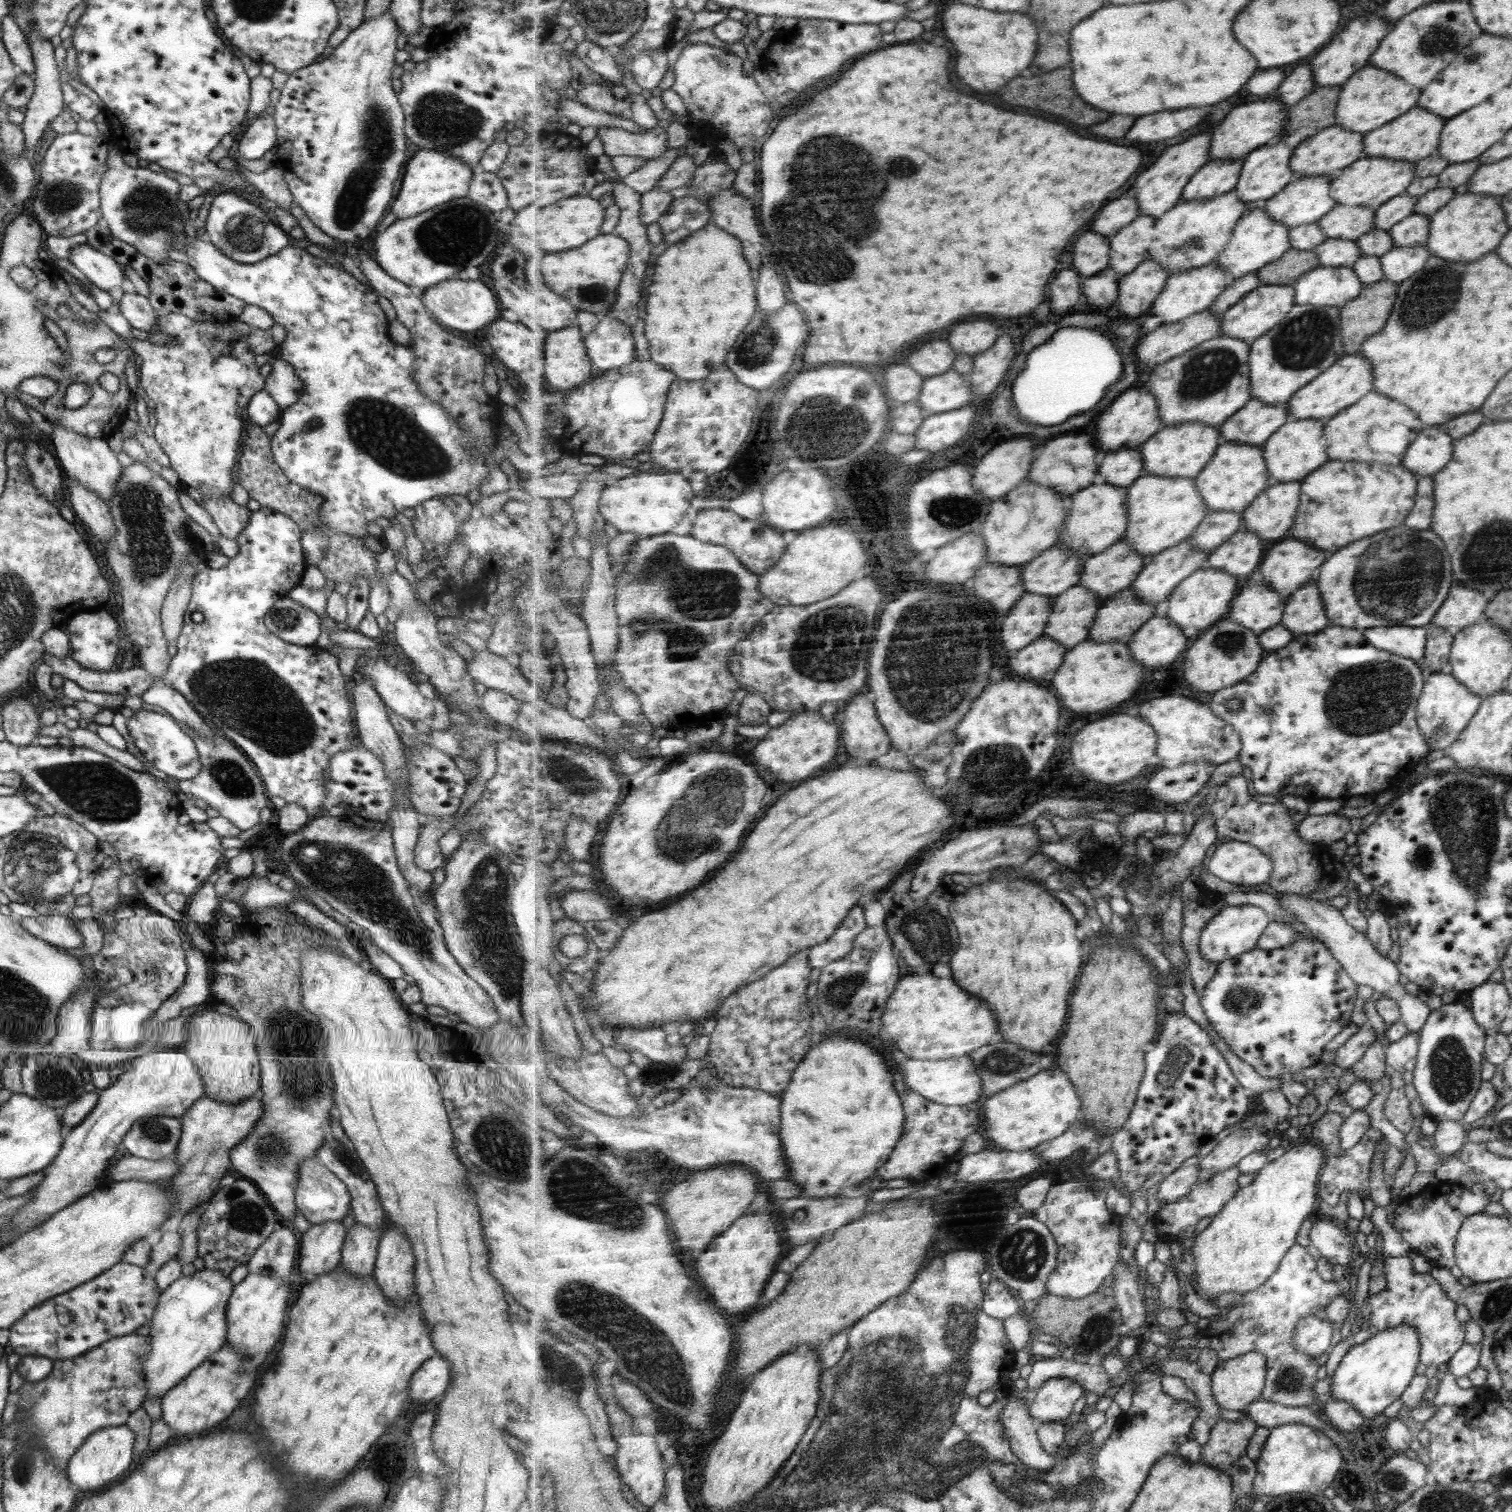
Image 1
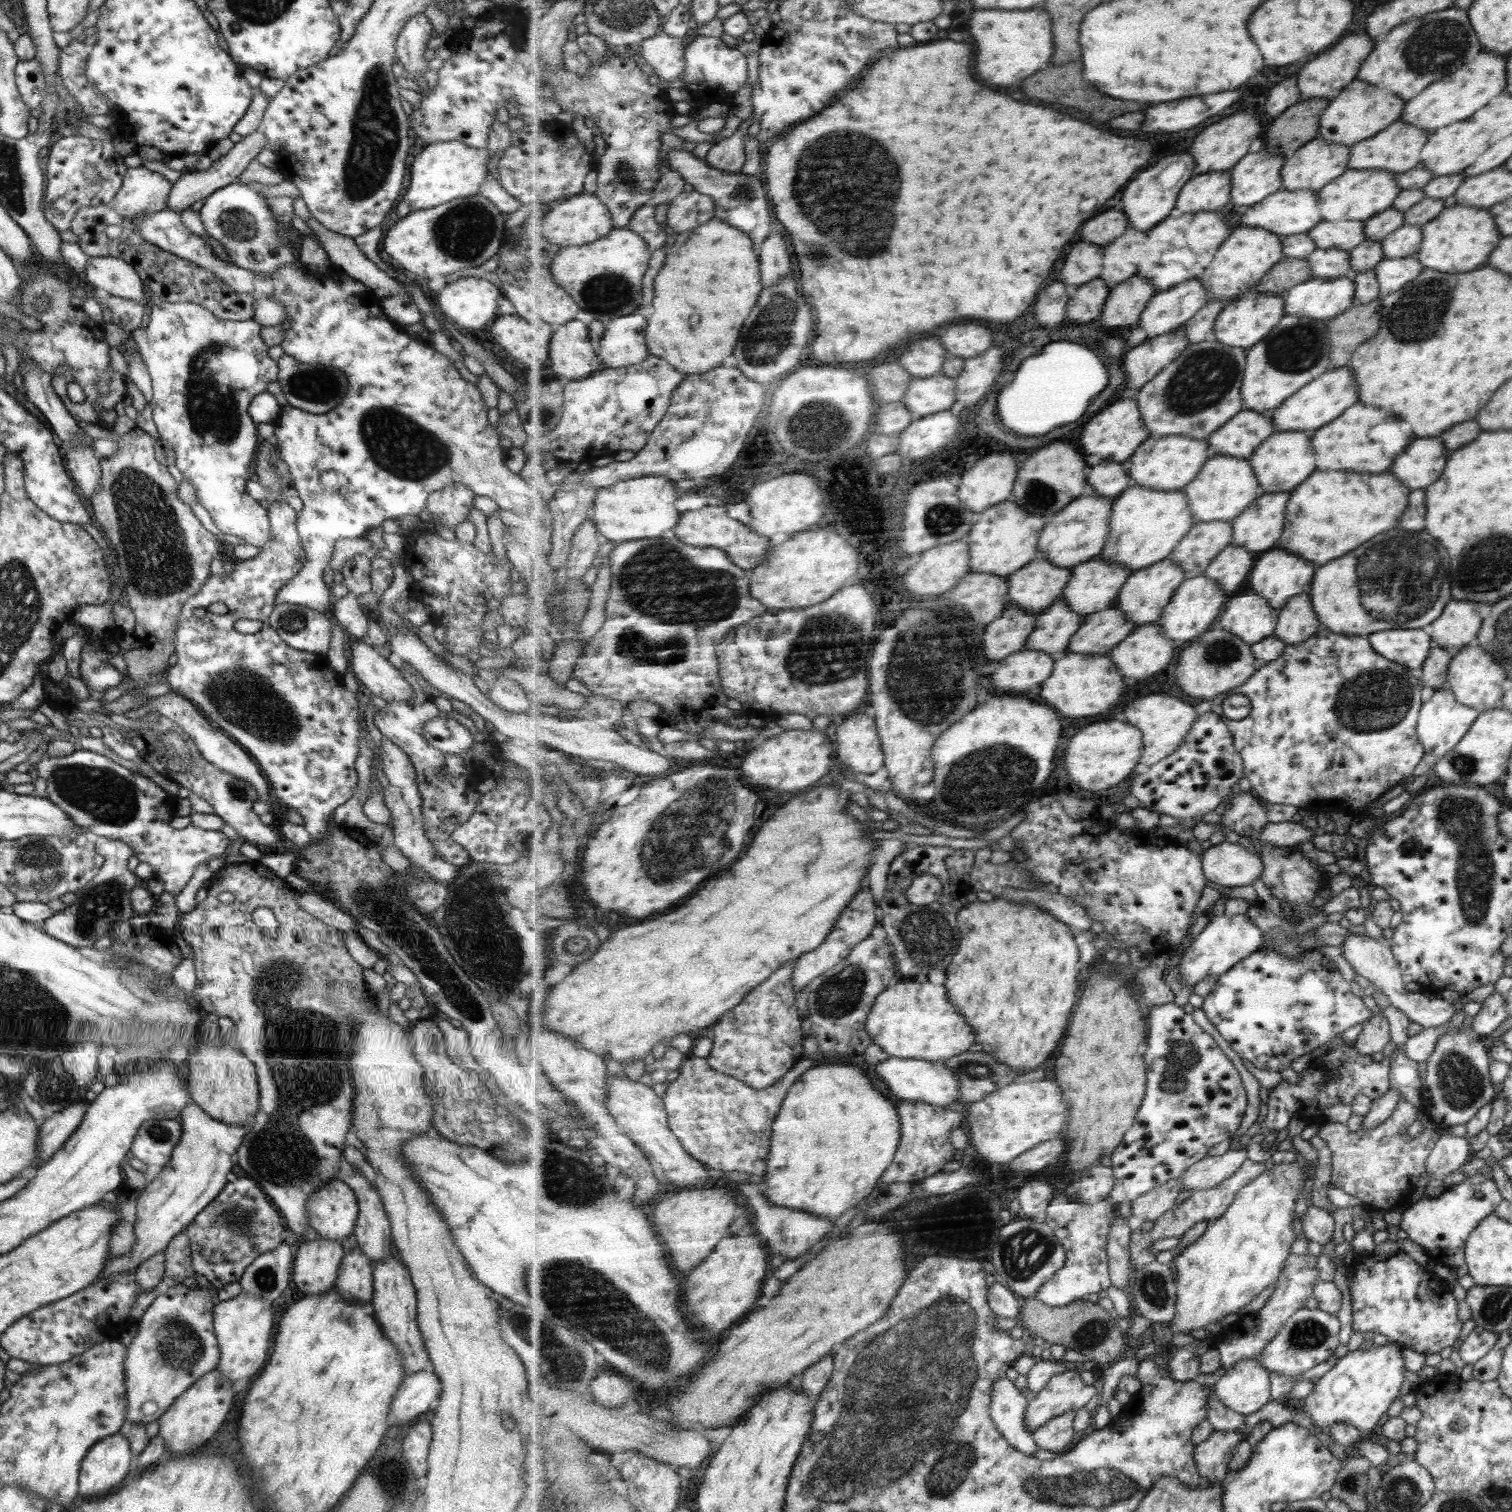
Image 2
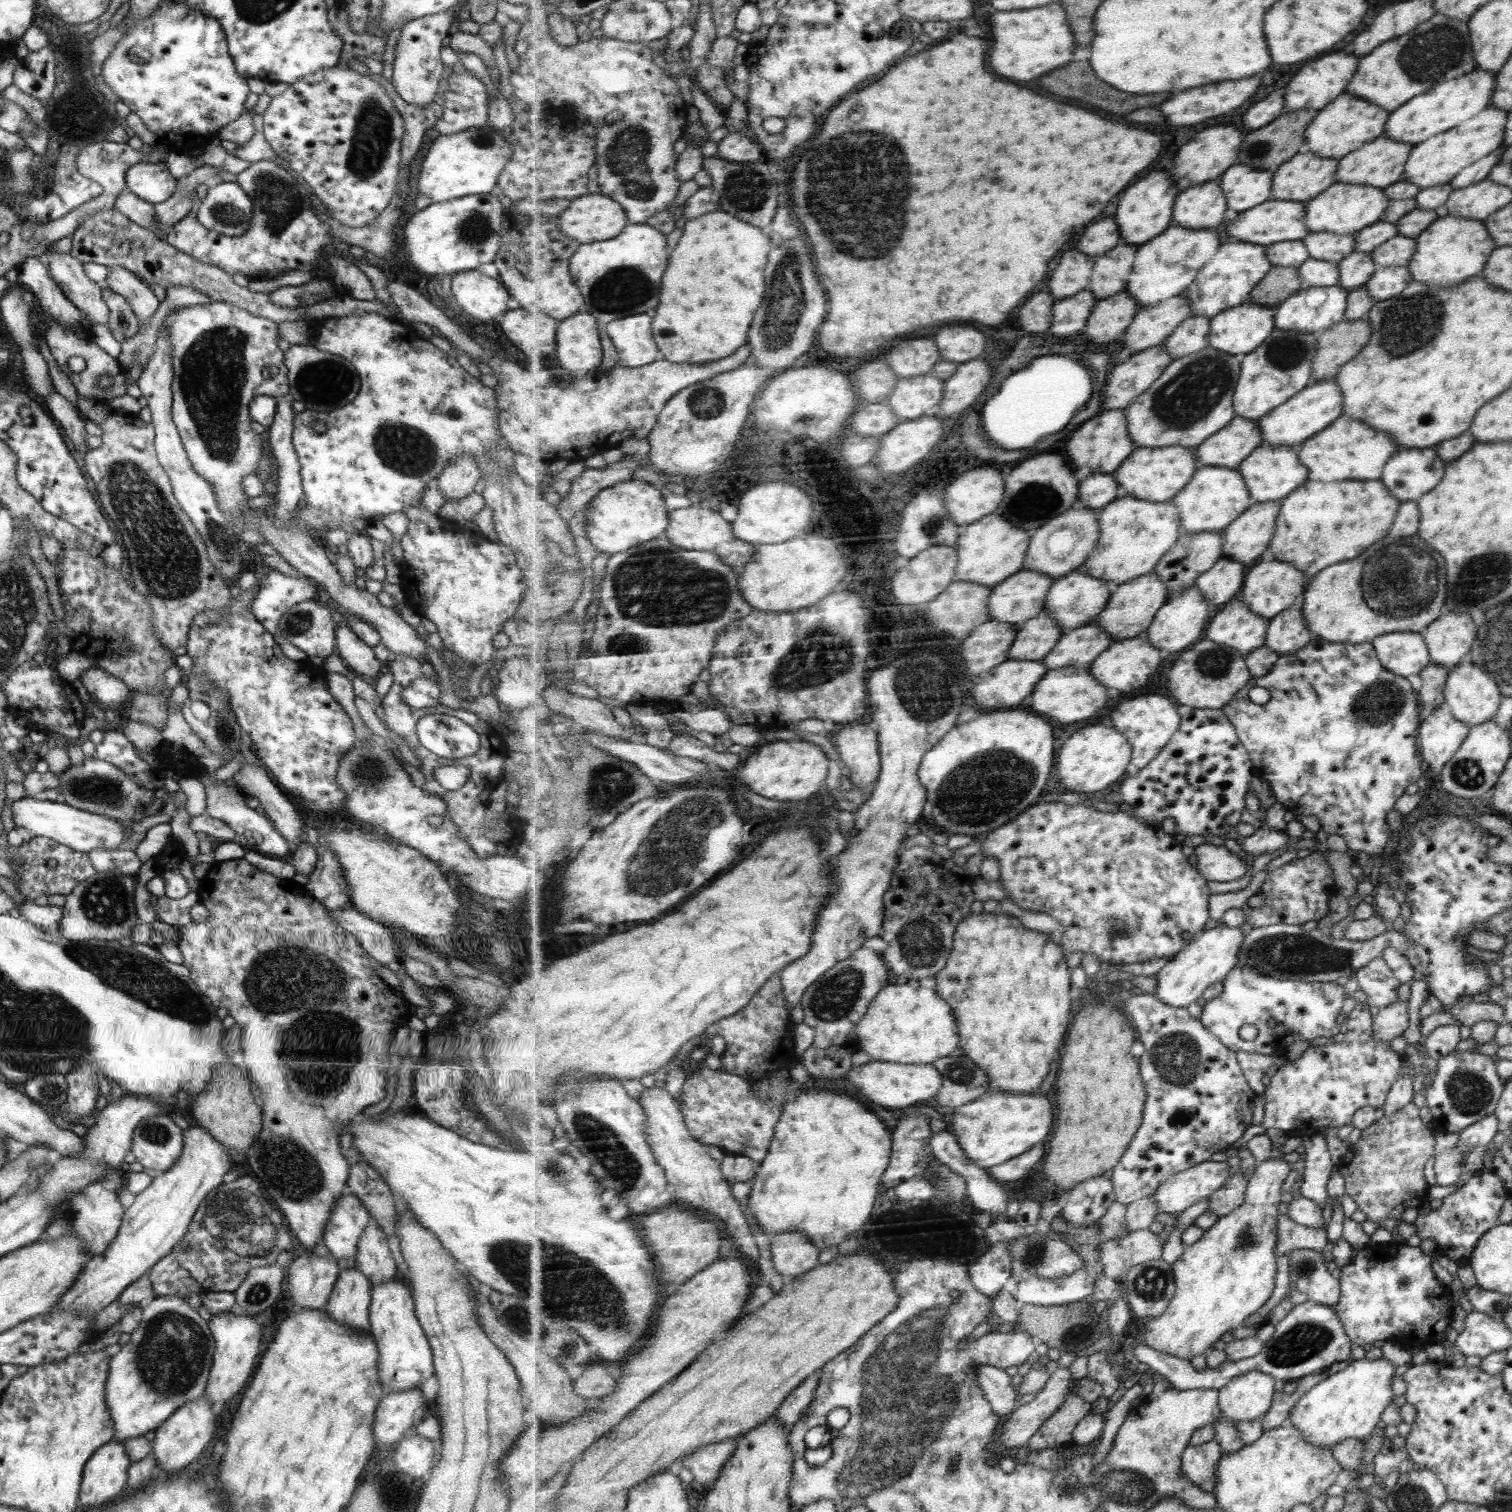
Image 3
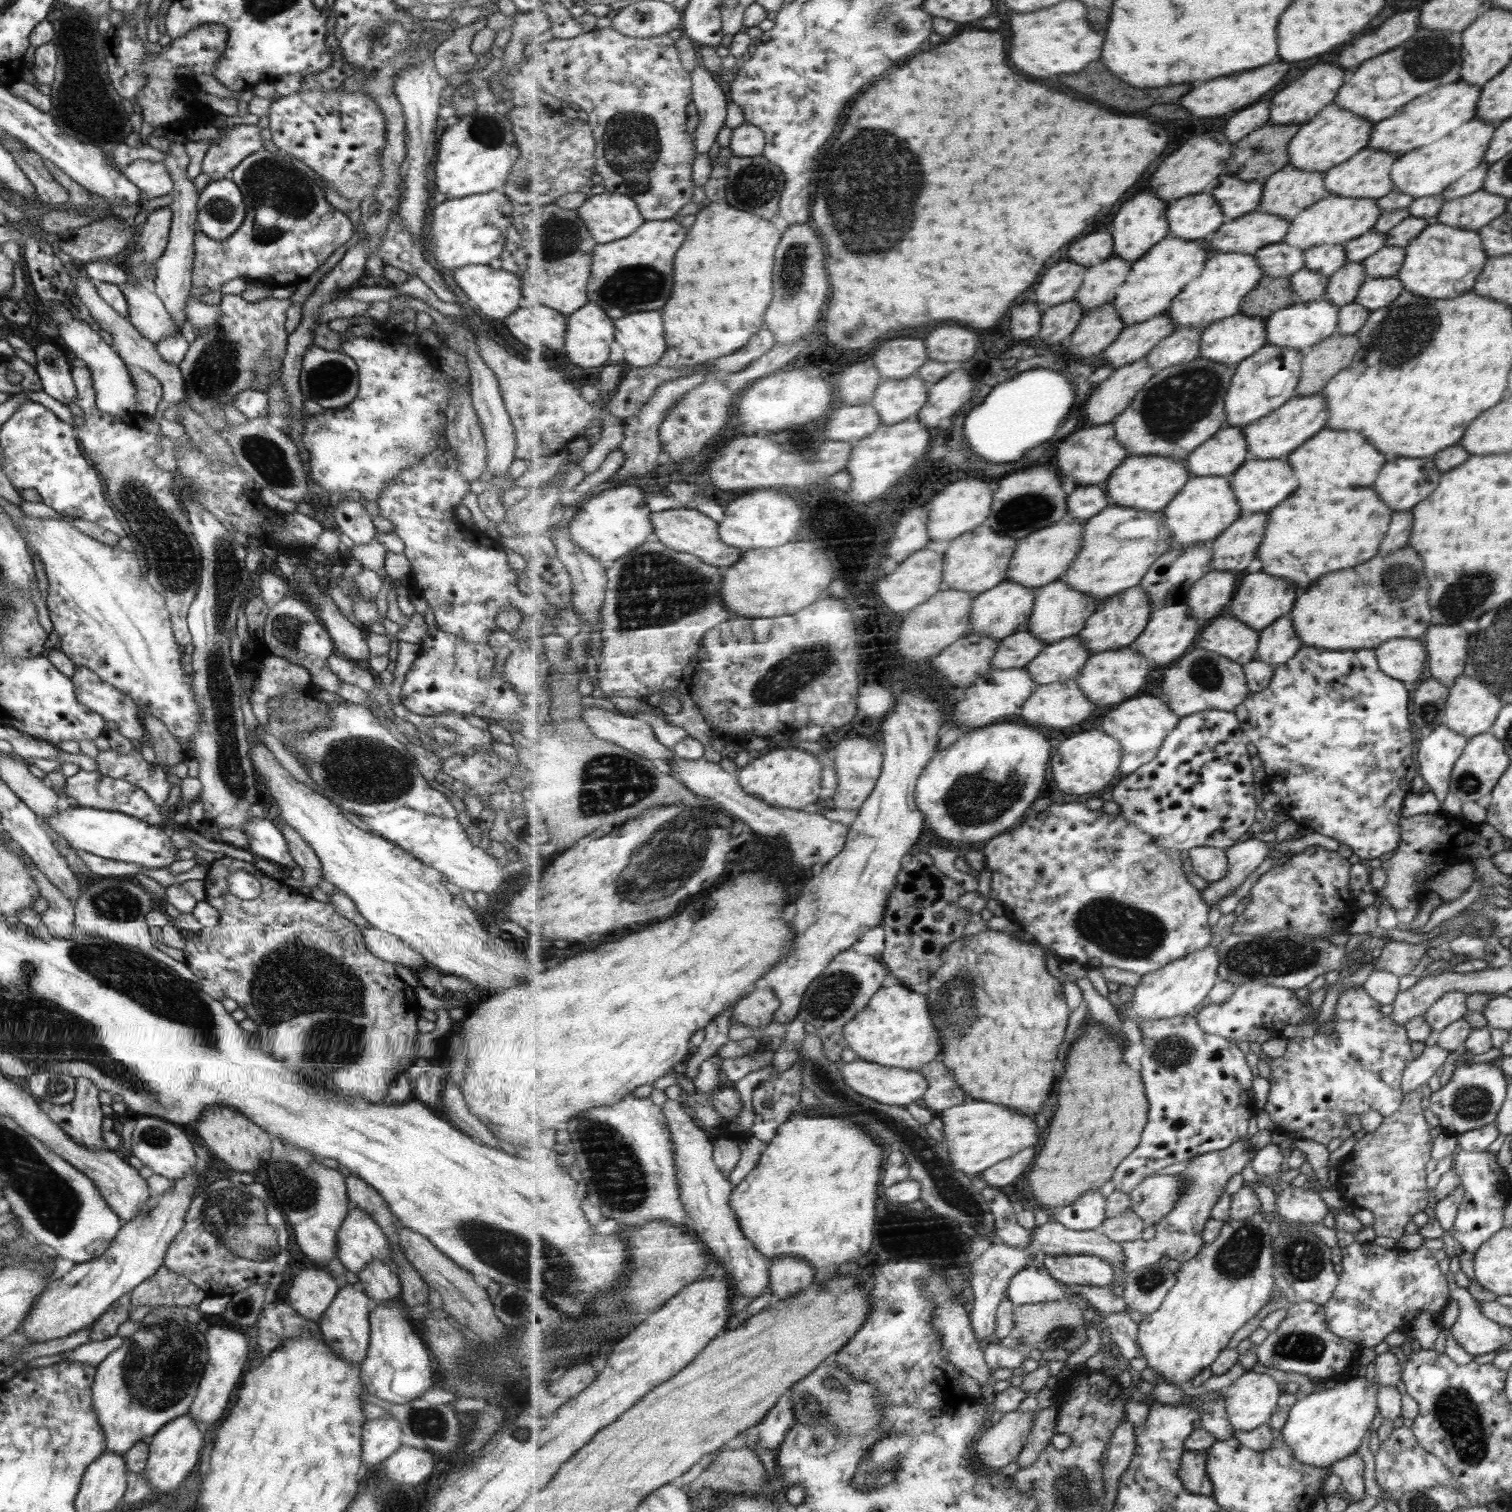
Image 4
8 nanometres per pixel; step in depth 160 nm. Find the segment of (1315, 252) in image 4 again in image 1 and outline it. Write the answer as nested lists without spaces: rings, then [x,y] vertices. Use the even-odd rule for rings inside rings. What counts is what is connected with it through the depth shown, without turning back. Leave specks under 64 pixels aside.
[[[1336,206],[1319,222],[1328,239],[1356,241],[1375,226],[1375,209],[1363,206]]]

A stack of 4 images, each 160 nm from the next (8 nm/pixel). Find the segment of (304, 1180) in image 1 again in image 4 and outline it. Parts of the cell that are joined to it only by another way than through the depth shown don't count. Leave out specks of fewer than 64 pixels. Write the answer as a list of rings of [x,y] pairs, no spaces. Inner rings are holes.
[[[359,1208],[349,1210],[338,1229],[337,1257],[356,1274],[374,1259],[392,1263],[386,1235],[370,1214]]]

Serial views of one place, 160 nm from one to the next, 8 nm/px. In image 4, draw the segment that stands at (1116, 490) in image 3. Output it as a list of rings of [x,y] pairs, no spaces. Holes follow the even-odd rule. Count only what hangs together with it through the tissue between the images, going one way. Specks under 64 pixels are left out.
[[[1078,486],[1069,495],[1070,519],[1086,523],[1093,516],[1098,516],[1107,506],[1114,504],[1109,492],[1102,486]]]

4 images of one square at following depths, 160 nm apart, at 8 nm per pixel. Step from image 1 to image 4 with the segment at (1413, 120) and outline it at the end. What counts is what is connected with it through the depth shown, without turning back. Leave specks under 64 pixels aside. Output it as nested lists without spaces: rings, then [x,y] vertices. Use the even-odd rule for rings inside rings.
[[[1366,146],[1356,156],[1340,165],[1334,165],[1332,169],[1325,172],[1325,186],[1329,189],[1328,194],[1336,194],[1342,198],[1370,198],[1374,200],[1386,197],[1393,187],[1389,174],[1398,157],[1398,155]]]

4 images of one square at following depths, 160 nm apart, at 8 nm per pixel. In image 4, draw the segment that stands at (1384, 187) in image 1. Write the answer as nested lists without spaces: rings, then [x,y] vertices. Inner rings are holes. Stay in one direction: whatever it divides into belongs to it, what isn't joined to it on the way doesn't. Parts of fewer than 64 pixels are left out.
[[[1328,194],[1322,202],[1311,205],[1291,222],[1290,234],[1285,242],[1303,248],[1307,251],[1314,246],[1323,244],[1341,244],[1352,238],[1358,238],[1368,232],[1376,224],[1381,215],[1377,200],[1370,198],[1342,198],[1336,194]]]

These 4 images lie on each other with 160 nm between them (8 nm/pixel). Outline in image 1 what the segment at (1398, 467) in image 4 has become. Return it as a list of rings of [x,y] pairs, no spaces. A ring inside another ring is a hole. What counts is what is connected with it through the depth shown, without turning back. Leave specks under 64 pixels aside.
[[[1423,425],[1401,462],[1417,478],[1432,477],[1453,455],[1453,438],[1440,425]]]

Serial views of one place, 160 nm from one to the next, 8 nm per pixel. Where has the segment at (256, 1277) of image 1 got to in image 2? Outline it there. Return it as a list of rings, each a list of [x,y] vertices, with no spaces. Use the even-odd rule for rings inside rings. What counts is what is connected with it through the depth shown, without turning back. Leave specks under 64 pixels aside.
[[[242,1292],[231,1300],[218,1301],[213,1311],[213,1325],[221,1352],[217,1367],[233,1384],[240,1378],[250,1378],[265,1365],[264,1362],[268,1358],[275,1327],[274,1306],[272,1303],[265,1303],[256,1296]]]

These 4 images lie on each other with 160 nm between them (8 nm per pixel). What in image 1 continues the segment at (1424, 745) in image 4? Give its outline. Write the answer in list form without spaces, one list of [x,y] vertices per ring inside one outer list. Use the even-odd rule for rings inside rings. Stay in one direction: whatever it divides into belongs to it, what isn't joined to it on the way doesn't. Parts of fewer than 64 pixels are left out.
[[[1432,673],[1423,684],[1422,695],[1416,705],[1417,725],[1429,750],[1446,750],[1452,745],[1477,713],[1481,699],[1466,690],[1466,686],[1462,686],[1451,673]]]

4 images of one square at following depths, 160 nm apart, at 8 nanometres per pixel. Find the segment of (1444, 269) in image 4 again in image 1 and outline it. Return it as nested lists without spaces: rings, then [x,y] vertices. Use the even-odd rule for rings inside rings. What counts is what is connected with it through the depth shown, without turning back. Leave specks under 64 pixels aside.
[[[1470,193],[1456,194],[1445,206],[1429,216],[1429,235],[1425,245],[1435,257],[1452,262],[1472,262],[1483,254],[1494,252],[1509,229],[1504,209],[1497,198]]]

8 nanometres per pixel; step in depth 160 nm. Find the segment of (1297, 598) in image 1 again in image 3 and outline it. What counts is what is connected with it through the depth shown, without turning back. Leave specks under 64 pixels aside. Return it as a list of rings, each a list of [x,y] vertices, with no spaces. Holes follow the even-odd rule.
[[[1290,608],[1270,622],[1266,645],[1281,656],[1297,653],[1308,646],[1316,636],[1306,622],[1302,608]]]

